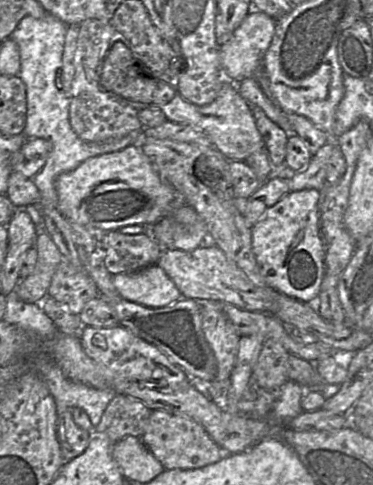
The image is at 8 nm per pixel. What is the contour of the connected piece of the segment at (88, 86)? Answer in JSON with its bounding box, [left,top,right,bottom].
[69,19,144,142]

